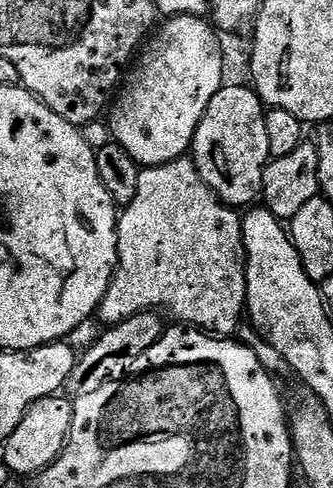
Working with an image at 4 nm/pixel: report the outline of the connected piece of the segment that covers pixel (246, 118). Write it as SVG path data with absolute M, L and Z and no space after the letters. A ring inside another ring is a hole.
M228 82L210 98L192 139L190 158L206 186L229 208L244 210L261 199L270 142L266 139L266 105L251 87Z

